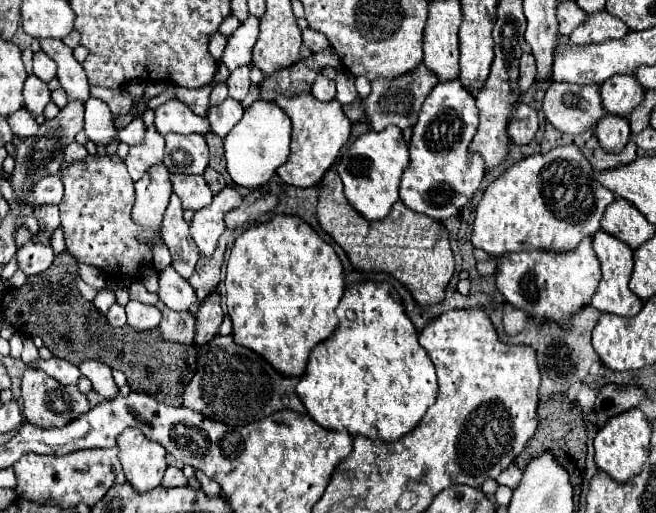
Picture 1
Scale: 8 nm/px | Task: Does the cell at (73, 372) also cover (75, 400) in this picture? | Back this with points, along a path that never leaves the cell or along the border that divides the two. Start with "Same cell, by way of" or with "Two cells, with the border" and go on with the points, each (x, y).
Two cells, with the border (28, 366), (44, 371), (47, 375), (49, 375), (49, 377), (56, 379), (57, 381), (59, 381), (59, 383), (62, 383), (63, 385), (77, 386)

